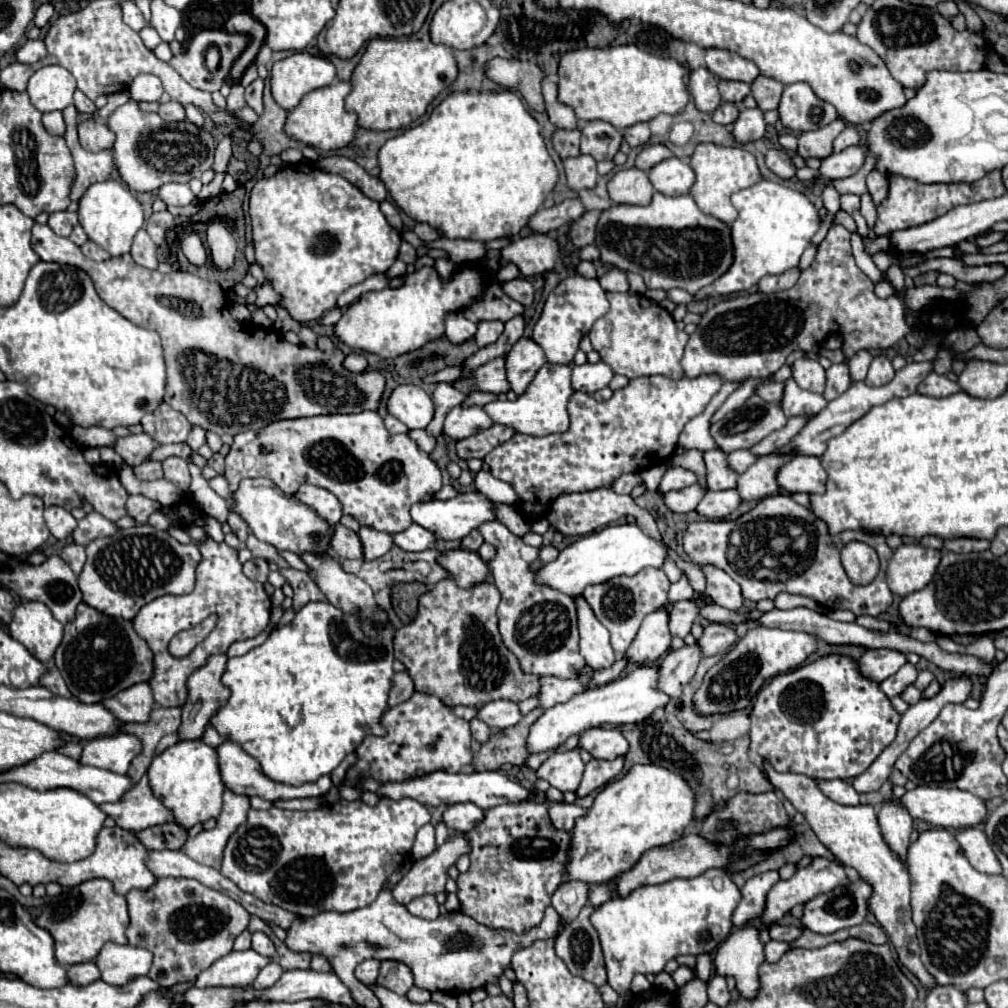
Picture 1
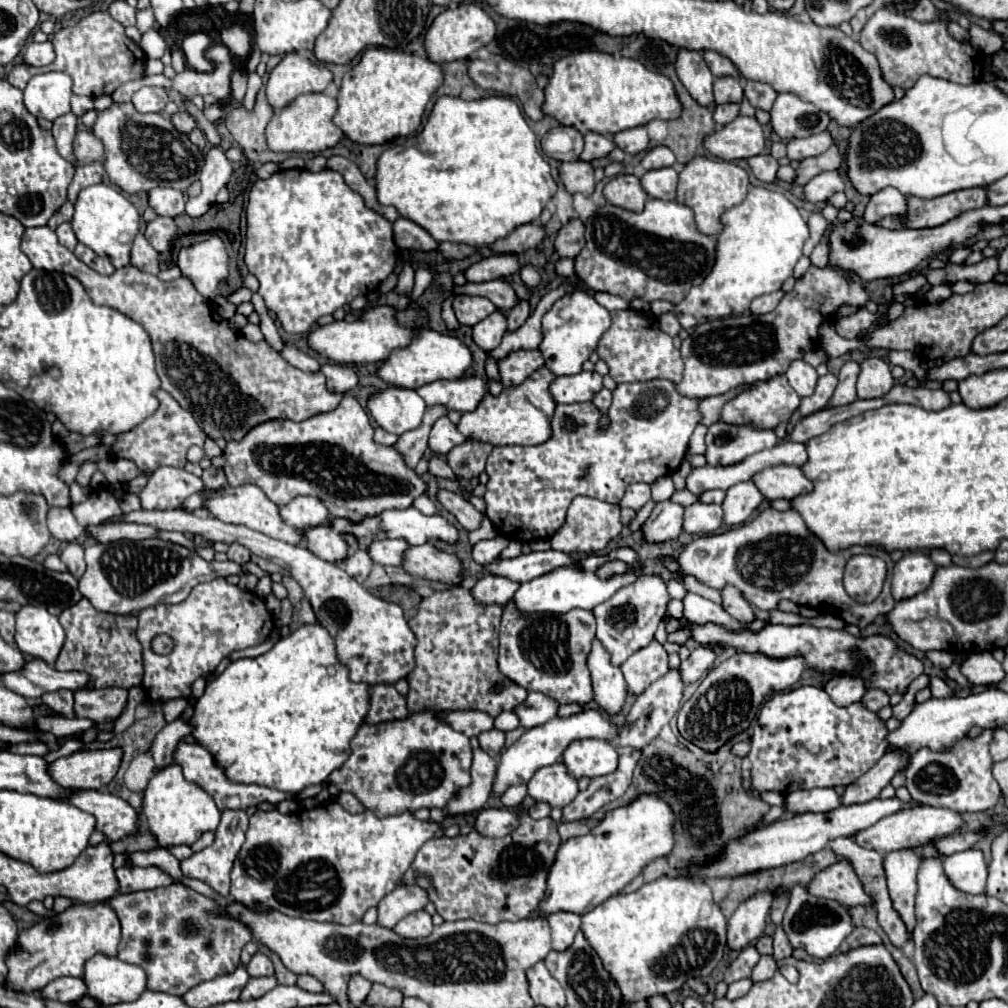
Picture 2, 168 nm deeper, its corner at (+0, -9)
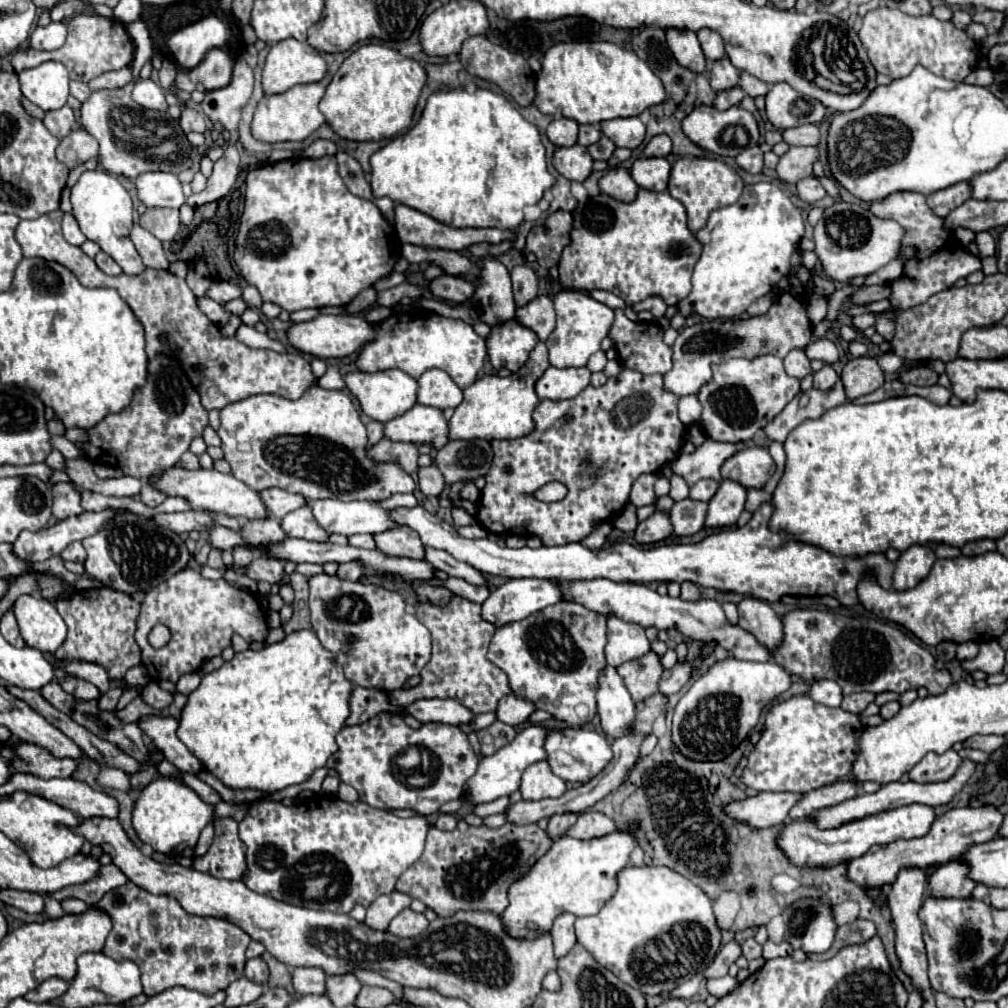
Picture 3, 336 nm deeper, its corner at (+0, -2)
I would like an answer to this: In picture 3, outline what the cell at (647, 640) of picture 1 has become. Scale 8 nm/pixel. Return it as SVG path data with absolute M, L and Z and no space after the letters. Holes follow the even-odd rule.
M652 651L642 659L634 659L634 663L624 663L622 667L618 667L618 675L622 677L636 705L644 703L644 699L652 697L658 691L658 679L662 671L664 669L660 665L660 657Z

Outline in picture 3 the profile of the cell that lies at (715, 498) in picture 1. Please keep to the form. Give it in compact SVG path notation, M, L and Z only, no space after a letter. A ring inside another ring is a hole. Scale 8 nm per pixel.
M682 499L676 501L672 505L672 509L668 511L672 529L676 537L684 537L684 535L694 535L704 527L704 519L706 519L706 503L698 503L692 499Z

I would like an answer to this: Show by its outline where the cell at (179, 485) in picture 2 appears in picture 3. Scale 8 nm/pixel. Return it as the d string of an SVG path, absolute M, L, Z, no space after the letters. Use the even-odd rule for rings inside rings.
M144 483L144 485L142 485L142 491L140 491L140 499L142 499L148 507L156 507L156 505L160 505L160 503L166 499L166 495L164 495L162 491L158 491L154 485Z

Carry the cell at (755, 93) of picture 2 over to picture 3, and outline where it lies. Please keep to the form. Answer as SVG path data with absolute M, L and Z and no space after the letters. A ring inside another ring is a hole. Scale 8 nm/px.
M742 73L742 75L740 75L740 87L742 87L742 91L744 91L746 95L750 95L750 97L766 95L768 89L770 89L768 83L760 81L758 77L754 77L754 75L750 75L750 73Z

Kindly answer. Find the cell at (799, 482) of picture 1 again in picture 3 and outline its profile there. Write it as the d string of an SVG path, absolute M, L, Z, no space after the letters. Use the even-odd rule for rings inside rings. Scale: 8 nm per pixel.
M748 445L742 451L738 451L738 455L726 459L720 473L722 479L736 481L744 487L764 487L764 483L768 481L768 473L772 469L774 463L768 449Z

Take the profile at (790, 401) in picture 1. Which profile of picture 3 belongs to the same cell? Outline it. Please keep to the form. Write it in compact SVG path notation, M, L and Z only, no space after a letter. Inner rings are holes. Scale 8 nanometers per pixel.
M760 355L754 359L728 359L712 367L712 379L696 393L702 405L700 427L706 437L714 441L746 443L798 393L800 379L786 375L780 357Z

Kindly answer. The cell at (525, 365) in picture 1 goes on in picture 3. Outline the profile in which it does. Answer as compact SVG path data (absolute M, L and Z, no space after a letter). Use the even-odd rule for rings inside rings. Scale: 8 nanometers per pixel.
M516 319L494 325L490 335L486 337L486 349L492 367L494 369L506 367L510 371L518 371L526 363L536 343L538 343L536 333L520 325Z

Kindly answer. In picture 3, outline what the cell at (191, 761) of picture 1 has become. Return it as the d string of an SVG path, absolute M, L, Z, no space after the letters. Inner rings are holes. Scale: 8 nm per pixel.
M154 779L148 787L140 791L136 799L132 825L142 843L150 845L158 853L180 853L186 847L194 847L200 831L212 823L214 807L204 803L190 787L182 787L182 783L174 783L174 779Z

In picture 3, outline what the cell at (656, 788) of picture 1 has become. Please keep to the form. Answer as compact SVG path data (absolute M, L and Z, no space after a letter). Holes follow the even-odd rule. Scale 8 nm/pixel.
M616 831L602 839L580 841L564 835L554 841L550 851L540 857L526 875L514 881L508 889L508 907L500 915L504 931L514 939L536 939L548 933L554 919L560 913L596 915L600 907L616 891L616 873L626 867L632 849L636 847L634 837L628 831ZM528 923L536 929L528 929Z

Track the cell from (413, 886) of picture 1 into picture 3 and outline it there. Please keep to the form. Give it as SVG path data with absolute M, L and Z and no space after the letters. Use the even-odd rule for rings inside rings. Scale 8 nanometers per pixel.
M392 891L390 895L380 895L370 907L366 909L366 919L364 923L374 929L374 931L386 931L388 923L410 905L410 897L402 895L398 891Z

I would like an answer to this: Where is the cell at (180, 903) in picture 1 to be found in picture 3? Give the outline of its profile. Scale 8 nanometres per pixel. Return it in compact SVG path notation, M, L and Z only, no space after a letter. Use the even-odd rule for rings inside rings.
M128 881L122 887L116 887L114 891L108 891L94 907L104 911L112 919L112 931L102 947L102 953L118 961L134 961L140 967L144 993L148 997L172 987L186 987L204 995L214 995L216 991L226 989L232 981L244 975L246 949L252 939L230 921L188 915L176 899L170 899L166 895L152 895L134 885L132 881Z

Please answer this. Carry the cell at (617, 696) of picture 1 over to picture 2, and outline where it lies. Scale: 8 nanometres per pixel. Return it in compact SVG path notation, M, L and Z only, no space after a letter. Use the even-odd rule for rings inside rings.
M584 708L578 714L572 714L568 718L552 718L550 722L542 724L542 726L534 726L530 730L526 730L518 742L514 742L502 756L496 768L496 778L494 778L494 786L492 792L496 796L500 796L508 786L512 784L520 784L520 782L528 782L536 770L556 764L562 760L564 750L568 748L570 742L580 740L580 738L602 738L602 740L614 740L620 734L620 726L612 720L610 714L602 712L602 710L594 710L594 708Z

